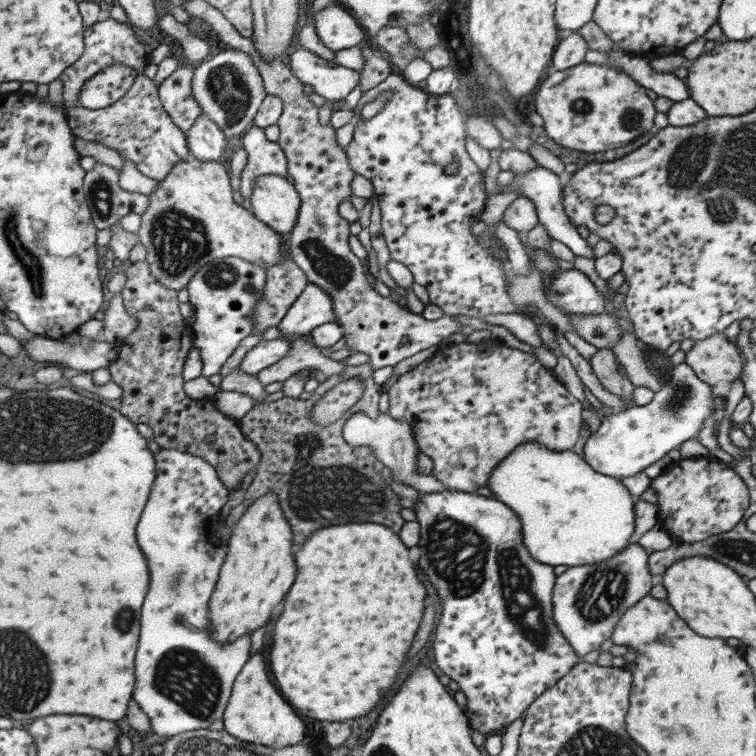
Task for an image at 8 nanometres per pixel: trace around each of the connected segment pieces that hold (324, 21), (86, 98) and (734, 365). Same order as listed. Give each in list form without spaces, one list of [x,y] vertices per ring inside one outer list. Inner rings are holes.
[[[335,1],[311,17],[316,35],[329,50],[351,48],[365,40],[365,30],[346,8]]]
[[[110,64],[94,74],[78,92],[77,104],[99,110],[114,104],[131,86],[135,72],[122,64]]]
[[[722,331],[695,340],[695,344],[685,353],[684,363],[692,368],[697,378],[712,387],[718,382],[730,383],[738,378],[742,369],[741,359]]]

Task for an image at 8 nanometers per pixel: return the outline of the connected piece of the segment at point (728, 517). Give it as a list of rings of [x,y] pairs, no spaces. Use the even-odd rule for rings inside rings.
[[[710,457],[680,459],[650,479],[658,506],[656,522],[678,543],[693,543],[732,529],[745,517],[748,490],[735,471]]]

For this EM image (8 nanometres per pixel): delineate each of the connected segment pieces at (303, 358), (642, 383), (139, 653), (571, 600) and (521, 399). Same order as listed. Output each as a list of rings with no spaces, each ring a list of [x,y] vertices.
[[[293,339],[288,345],[289,350],[277,362],[262,368],[255,374],[255,378],[263,386],[273,382],[283,383],[291,374],[299,372],[302,368],[320,369],[326,377],[343,373],[348,368],[340,362],[324,357],[306,339]]]
[[[624,330],[611,348],[611,352],[618,363],[624,367],[625,376],[634,388],[643,387],[655,393],[661,389],[662,385],[648,371],[642,357],[643,352],[637,341],[635,331],[631,334]]]
[[[159,449],[158,452],[152,454],[156,466],[156,477],[152,484],[152,489],[149,491],[147,504],[139,516],[137,528],[135,528],[135,538],[137,538],[137,546],[141,548],[145,560],[147,560],[147,568],[149,568],[149,590],[147,590],[142,606],[140,608],[139,632],[136,652],[134,654],[134,685],[132,699],[137,703],[140,710],[149,719],[149,727],[151,731],[159,736],[172,737],[187,731],[197,729],[207,729],[208,726],[215,720],[222,719],[225,705],[227,704],[233,681],[239,672],[241,672],[243,664],[247,662],[249,657],[249,634],[239,636],[233,643],[215,643],[213,641],[209,623],[208,602],[211,598],[215,584],[217,582],[218,572],[221,563],[224,561],[226,549],[220,546],[220,541],[216,537],[216,526],[221,518],[220,510],[223,504],[227,502],[228,490],[225,485],[219,480],[215,469],[202,458],[187,454],[175,449]]]
[[[629,543],[607,560],[567,567],[555,577],[551,596],[553,623],[577,657],[598,650],[600,644],[610,638],[625,610],[649,594],[652,587],[648,555],[638,543]]]
[[[459,343],[456,346],[445,348],[445,350],[437,350],[431,358],[424,360],[421,364],[411,368],[409,372],[405,372],[405,374],[397,378],[396,382],[392,384],[386,393],[388,396],[388,415],[398,421],[410,424],[418,450],[431,459],[431,476],[448,486],[449,489],[466,493],[474,492],[477,487],[485,487],[489,473],[496,467],[496,464],[521,443],[527,441],[536,442],[538,445],[546,446],[549,450],[554,450],[555,452],[571,449],[577,440],[579,427],[582,424],[581,408],[583,403],[577,401],[557,378],[535,359],[534,355],[515,348],[503,348],[503,346],[491,348],[491,346],[485,344],[481,350],[475,352],[473,344]]]

